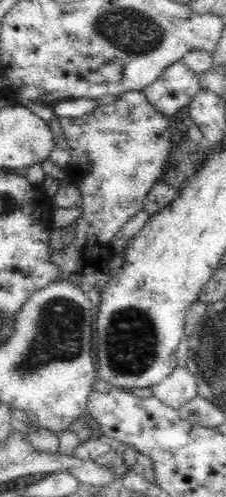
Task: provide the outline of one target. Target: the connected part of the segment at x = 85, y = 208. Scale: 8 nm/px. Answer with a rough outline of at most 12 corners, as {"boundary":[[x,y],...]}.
{"boundary":[[144,91],[57,118],[82,195],[52,263],[87,293],[170,158]]}

